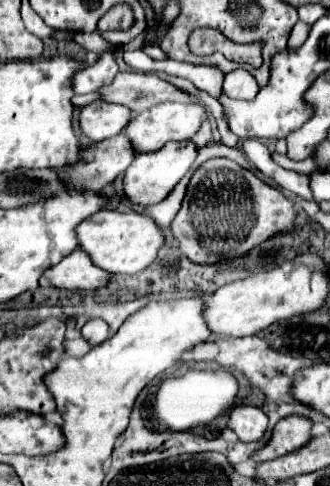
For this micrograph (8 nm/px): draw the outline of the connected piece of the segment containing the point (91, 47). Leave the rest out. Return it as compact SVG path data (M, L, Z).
M96 32L96 34L74 34L72 40L74 40L78 46L82 46L84 50L96 52L96 54L102 54L102 52L108 50L108 48L112 48L114 52L118 50L118 48L112 46L110 42L104 42L104 40L98 36L98 32Z

